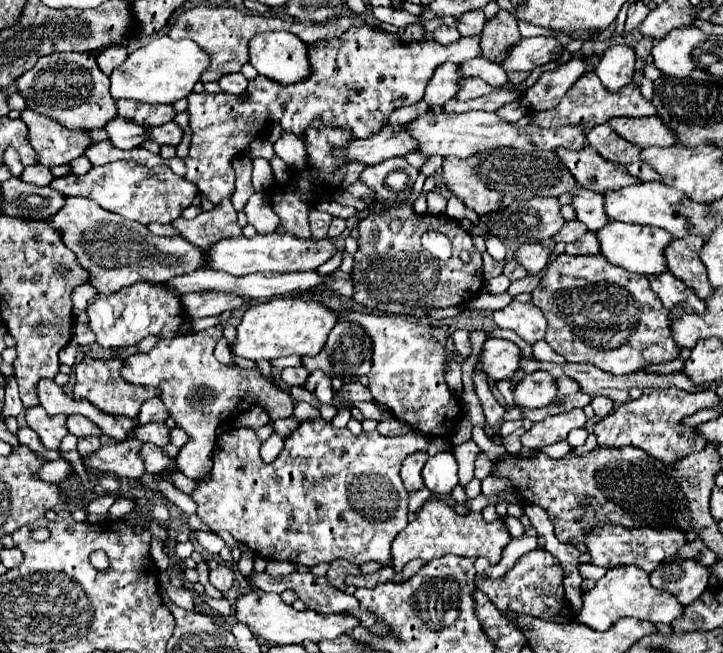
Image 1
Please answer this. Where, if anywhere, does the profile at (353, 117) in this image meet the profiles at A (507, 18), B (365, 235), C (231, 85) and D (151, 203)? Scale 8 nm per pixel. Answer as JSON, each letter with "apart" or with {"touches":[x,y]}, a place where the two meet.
{"A":{"touches":[479,45]},"B":"apart","C":{"touches":[229,93]},"D":{"touches":[191,182]}}

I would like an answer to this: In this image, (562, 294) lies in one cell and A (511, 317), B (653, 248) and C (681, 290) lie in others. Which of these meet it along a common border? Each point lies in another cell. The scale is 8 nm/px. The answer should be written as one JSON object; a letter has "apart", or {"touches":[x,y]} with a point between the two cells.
{"A":{"touches":[543,316]},"B":{"touches":[620,266]},"C":{"touches":[655,293]}}

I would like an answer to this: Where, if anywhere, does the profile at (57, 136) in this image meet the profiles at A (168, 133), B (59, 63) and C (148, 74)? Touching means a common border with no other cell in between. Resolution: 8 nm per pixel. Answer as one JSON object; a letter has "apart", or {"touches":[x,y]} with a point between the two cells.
{"A":"apart","B":{"touches":[55,120]},"C":"apart"}

